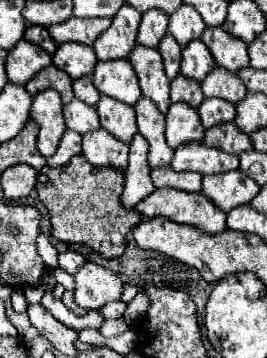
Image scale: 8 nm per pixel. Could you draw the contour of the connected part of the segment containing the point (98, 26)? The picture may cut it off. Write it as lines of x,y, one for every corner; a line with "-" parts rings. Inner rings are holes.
72,17
70,21
64,21
62,25
50,25
48,31
54,37
56,43
82,43
92,45
96,37
110,27
110,19
78,19

